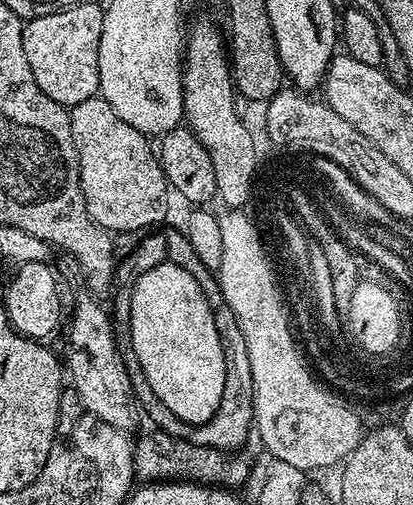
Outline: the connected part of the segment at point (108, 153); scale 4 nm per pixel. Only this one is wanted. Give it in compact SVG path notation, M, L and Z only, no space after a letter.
M103 97L88 98L75 104L69 110L71 120L71 136L75 140L75 152L79 160L79 180L83 200L87 204L87 212L104 230L118 232L117 230L148 231L156 227L156 222L164 223L167 216L167 192L169 181L161 167L158 151L148 137L139 133L127 120L119 120L115 116L115 108L107 104Z

